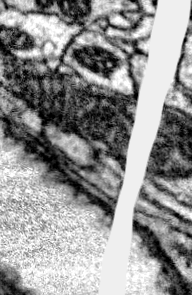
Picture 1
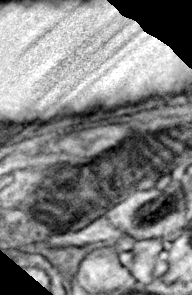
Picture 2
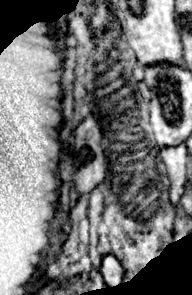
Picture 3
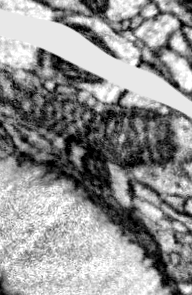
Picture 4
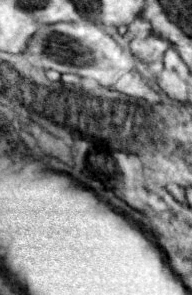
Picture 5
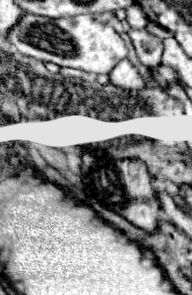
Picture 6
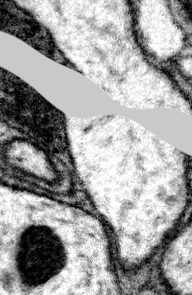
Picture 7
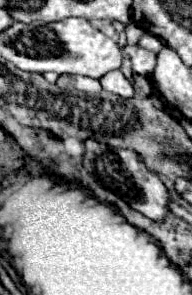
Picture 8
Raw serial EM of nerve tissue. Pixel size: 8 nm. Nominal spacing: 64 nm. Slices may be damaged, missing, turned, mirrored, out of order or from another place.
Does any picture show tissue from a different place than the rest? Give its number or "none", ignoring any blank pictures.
7

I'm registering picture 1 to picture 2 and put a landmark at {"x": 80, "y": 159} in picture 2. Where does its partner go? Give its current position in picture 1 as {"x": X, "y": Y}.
{"x": 107, "y": 150}

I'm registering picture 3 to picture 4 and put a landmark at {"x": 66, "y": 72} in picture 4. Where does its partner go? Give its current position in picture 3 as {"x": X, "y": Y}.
{"x": 156, "y": 78}

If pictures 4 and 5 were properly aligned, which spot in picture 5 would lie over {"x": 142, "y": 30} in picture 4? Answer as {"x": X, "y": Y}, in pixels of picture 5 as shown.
{"x": 137, "y": 41}

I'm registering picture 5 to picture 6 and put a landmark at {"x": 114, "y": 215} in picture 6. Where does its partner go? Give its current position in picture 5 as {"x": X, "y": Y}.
{"x": 114, "y": 197}

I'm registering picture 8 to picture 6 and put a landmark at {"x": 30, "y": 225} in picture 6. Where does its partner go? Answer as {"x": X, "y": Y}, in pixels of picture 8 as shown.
{"x": 30, "y": 216}

